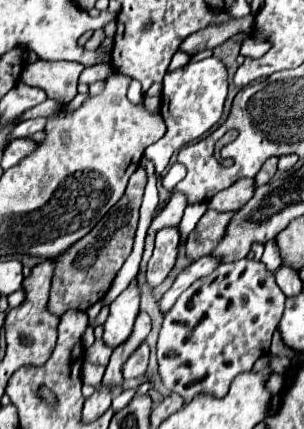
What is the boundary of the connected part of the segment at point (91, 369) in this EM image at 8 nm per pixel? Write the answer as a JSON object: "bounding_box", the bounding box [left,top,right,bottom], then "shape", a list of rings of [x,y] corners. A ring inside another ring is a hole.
{"bounding_box":[82,362,104,386],"shape":[[[84,362],[84,366],[82,366],[82,382],[98,386],[102,382],[102,370],[104,370],[104,366]]]}

